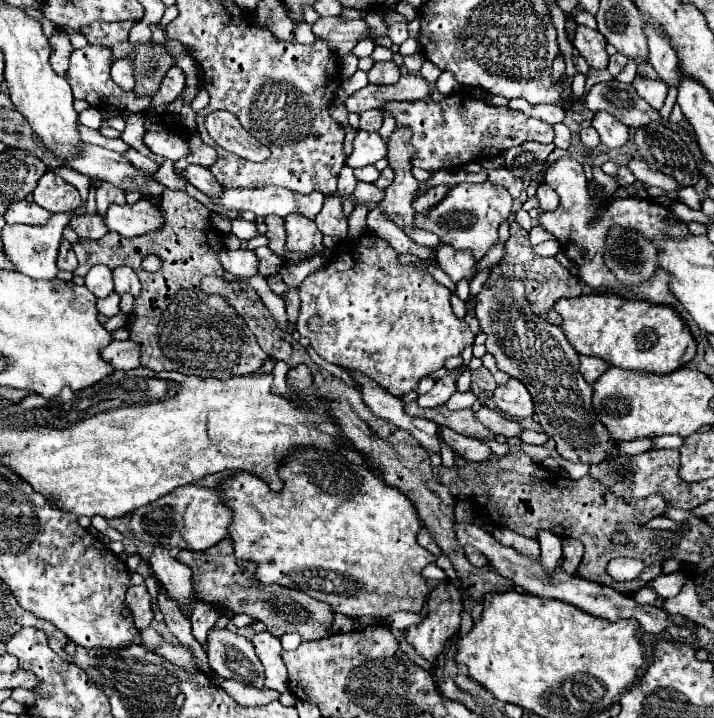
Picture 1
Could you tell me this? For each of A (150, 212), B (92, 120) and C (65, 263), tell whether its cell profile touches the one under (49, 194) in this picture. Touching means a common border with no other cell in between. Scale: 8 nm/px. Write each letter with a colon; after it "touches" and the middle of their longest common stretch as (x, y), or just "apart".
A: apart
B: apart
C: apart

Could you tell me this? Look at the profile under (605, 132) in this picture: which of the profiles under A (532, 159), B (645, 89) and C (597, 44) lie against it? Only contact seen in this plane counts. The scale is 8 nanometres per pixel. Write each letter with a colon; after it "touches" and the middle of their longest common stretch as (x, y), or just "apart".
A: apart
B: apart
C: apart

